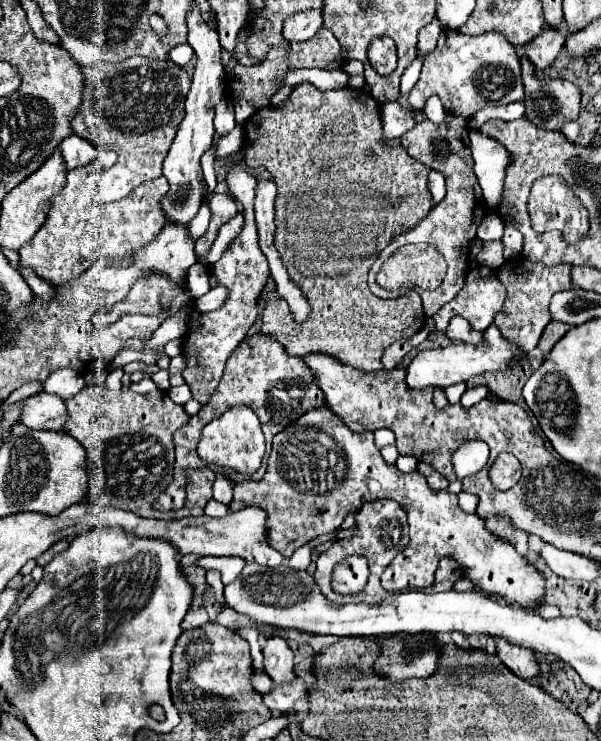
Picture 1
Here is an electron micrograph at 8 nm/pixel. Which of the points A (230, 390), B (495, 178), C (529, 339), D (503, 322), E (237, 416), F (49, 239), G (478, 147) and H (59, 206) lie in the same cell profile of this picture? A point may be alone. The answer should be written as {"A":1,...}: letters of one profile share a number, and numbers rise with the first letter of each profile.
{"A":1,"B":2,"C":3,"D":3,"E":4,"F":5,"G":2,"H":5}

